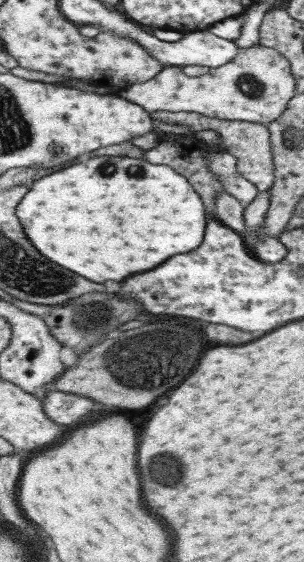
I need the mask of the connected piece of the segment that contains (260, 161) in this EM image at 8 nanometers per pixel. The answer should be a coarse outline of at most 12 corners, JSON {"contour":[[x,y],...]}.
{"contour":[[148,112],[192,132],[213,130],[259,191],[274,182],[266,125],[198,113]]}

